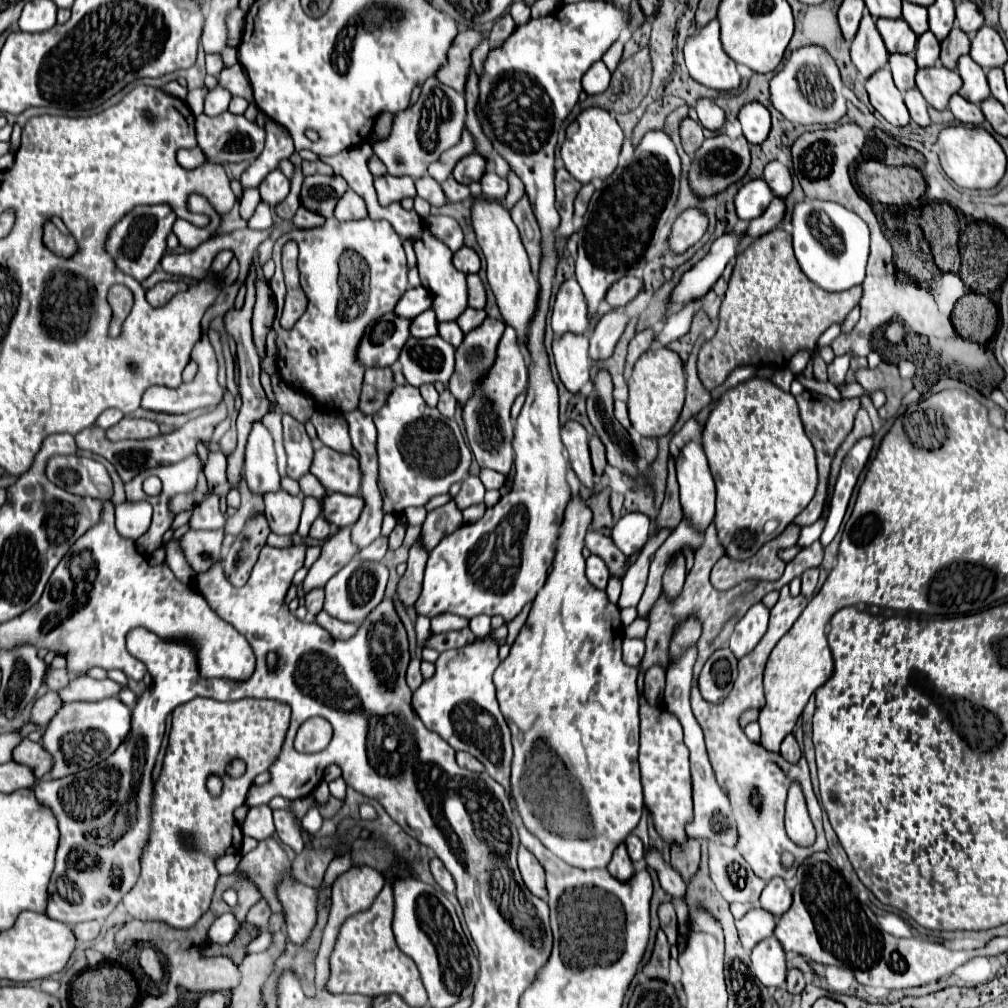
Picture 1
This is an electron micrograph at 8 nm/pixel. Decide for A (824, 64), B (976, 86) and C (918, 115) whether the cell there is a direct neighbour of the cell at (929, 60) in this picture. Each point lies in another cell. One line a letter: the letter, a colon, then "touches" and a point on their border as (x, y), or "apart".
A: apart
B: apart
C: apart

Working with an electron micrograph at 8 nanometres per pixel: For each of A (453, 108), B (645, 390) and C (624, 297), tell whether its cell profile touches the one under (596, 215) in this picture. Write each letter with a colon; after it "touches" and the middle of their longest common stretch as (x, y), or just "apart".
A: apart
B: apart
C: touches (617, 280)

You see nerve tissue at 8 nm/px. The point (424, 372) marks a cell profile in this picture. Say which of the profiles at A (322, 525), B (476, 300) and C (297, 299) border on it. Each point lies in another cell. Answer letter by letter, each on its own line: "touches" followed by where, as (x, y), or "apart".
A: apart
B: apart
C: apart

